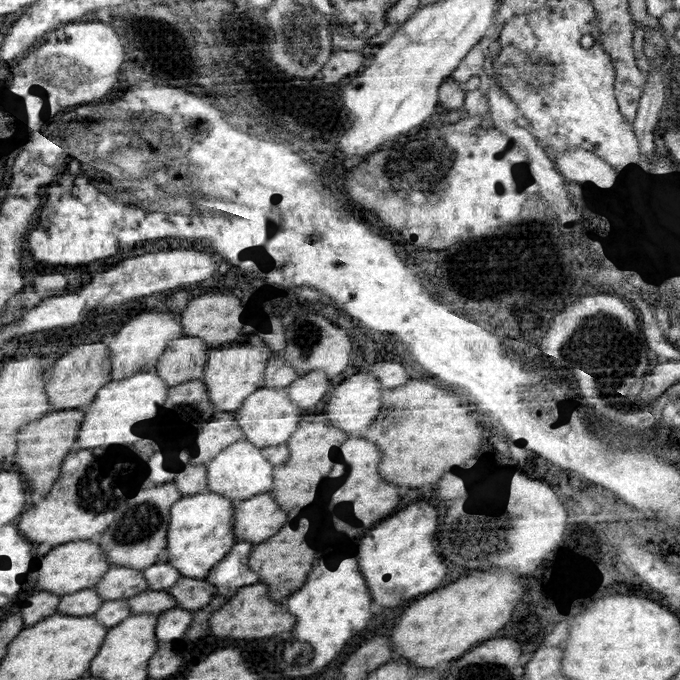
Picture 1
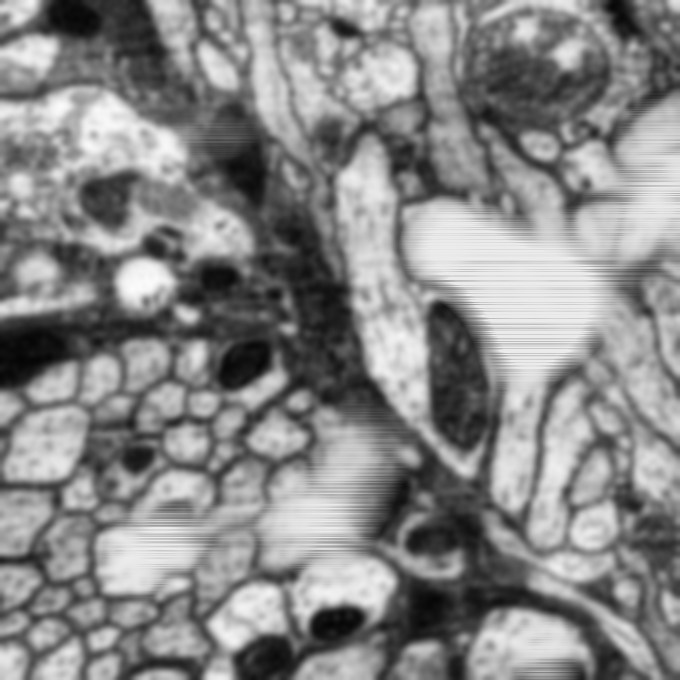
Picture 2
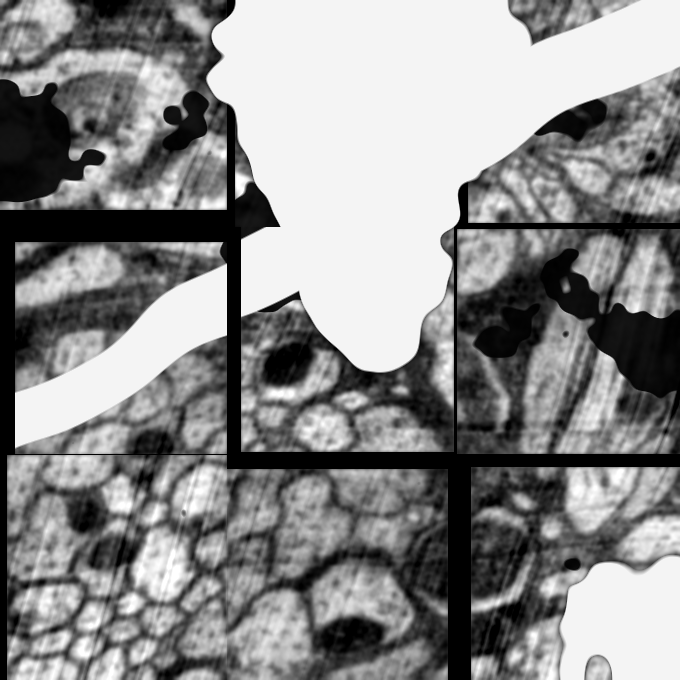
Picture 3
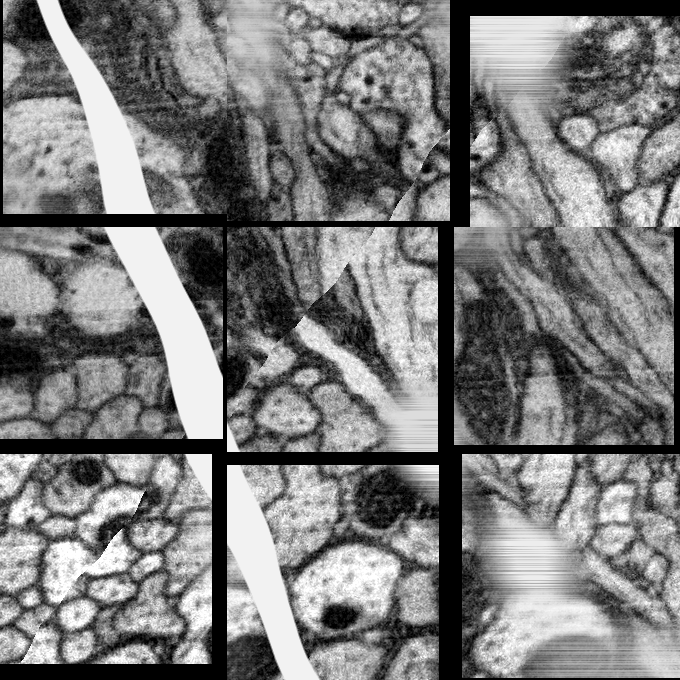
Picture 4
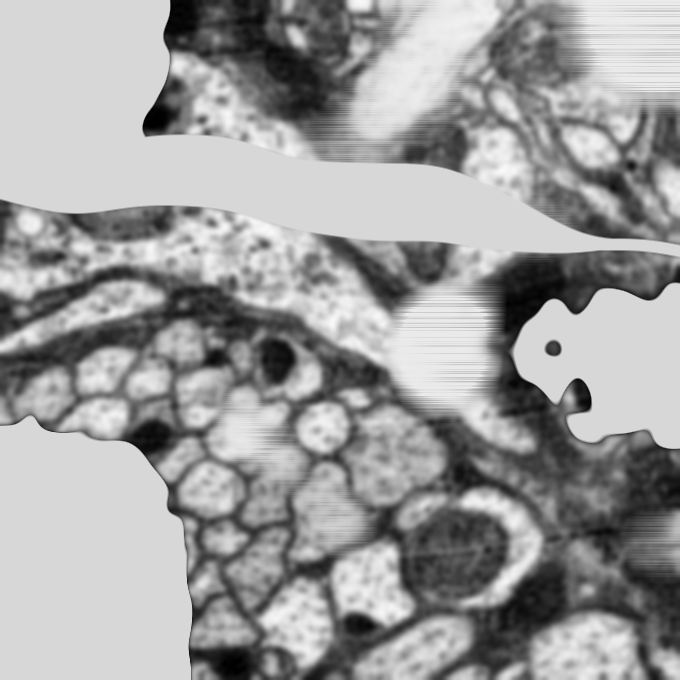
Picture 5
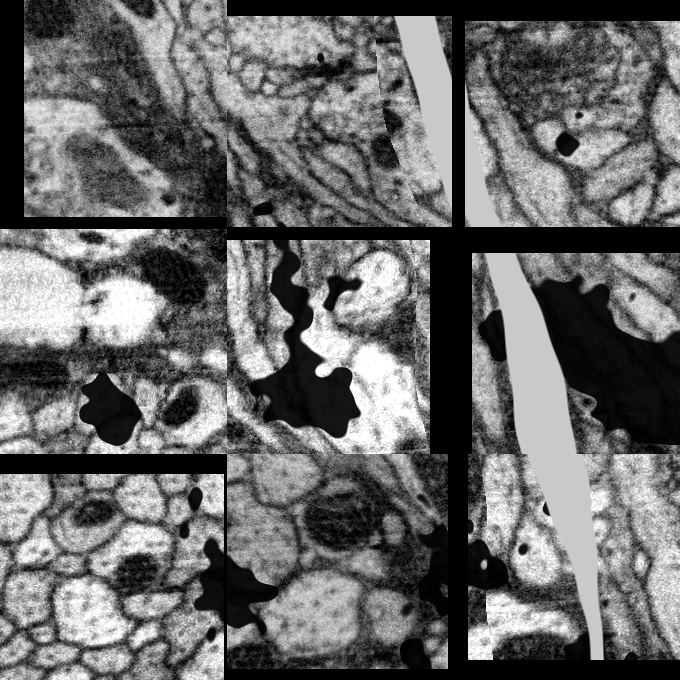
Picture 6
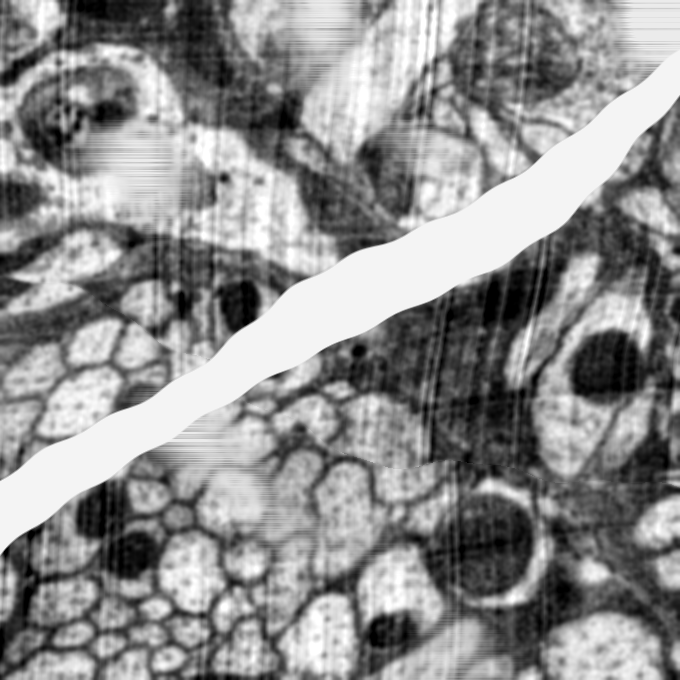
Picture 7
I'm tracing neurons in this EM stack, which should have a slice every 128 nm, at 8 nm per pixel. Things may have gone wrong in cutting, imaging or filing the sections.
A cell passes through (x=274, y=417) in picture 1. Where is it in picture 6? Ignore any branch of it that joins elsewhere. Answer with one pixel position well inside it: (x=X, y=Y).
(x=144, y=498)

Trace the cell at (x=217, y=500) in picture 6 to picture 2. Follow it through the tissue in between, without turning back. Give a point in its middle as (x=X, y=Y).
(x=277, y=436)

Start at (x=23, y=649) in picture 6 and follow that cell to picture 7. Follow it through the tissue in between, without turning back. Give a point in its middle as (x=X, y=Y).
(x=116, y=614)

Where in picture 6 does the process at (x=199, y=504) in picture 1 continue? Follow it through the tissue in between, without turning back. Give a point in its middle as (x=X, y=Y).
(x=88, y=612)

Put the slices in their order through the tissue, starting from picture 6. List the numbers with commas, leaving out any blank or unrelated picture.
6, 4, 2, 3, 7, 5, 1

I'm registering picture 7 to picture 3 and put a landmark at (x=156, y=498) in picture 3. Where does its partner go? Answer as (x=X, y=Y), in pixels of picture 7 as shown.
(x=171, y=508)

